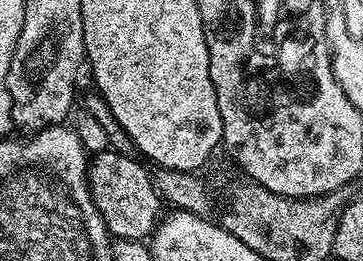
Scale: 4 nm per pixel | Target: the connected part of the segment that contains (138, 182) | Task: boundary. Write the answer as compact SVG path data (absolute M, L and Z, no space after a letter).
M106 149L94 156L90 166L93 203L105 221L106 230L117 239L144 240L156 230L161 219L163 200L154 187L150 170L138 161L138 158Z

